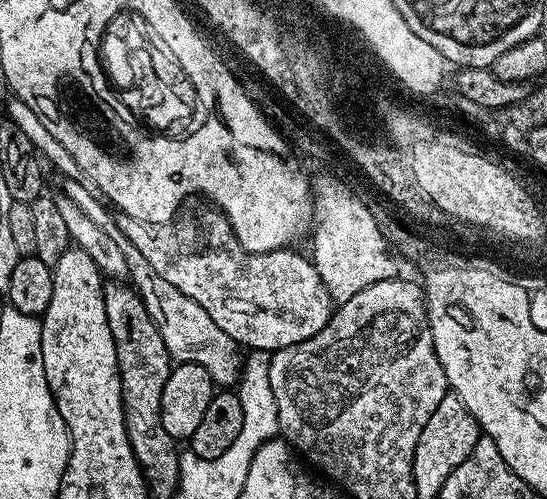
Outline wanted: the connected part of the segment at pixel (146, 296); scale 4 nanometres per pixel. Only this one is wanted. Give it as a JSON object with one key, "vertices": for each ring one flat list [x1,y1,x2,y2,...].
{"vertices":[[69,183,67,187,66,194,71,200,91,220,98,222,98,226,102,226,102,230,106,230,106,234,110,234,110,238,114,238,114,242,118,242,118,247,122,249,122,258,126,258,131,287,135,288,137,294,142,298,150,318,154,318,154,322,162,334,162,342,166,342,166,350,173,361,202,366,210,374,213,385,235,385,240,379,242,367,241,345,237,344,234,338,230,338,230,334,226,334,226,330,219,328,214,322,214,318,210,318,210,314,206,314,206,310,202,310,202,306,198,306,198,302,194,302,194,298,186,298,186,294,182,294,182,290,170,286,170,282,166,282,166,278,158,276,157,271,150,266,149,262,146,262,141,251,134,246,134,243,127,240,125,234,122,234,116,225,115,217,108,214,107,210,103,208,105,205,91,191,87,192,89,189,85,185]]}

